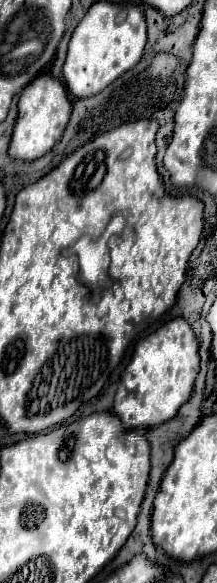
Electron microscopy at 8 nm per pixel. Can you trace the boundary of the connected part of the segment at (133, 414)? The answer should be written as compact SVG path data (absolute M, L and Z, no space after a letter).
M171 319L151 335L143 337L133 351L133 359L123 371L115 393L113 411L123 421L123 427L153 427L173 419L179 407L191 397L195 377L199 373L199 341L191 325L183 319Z

